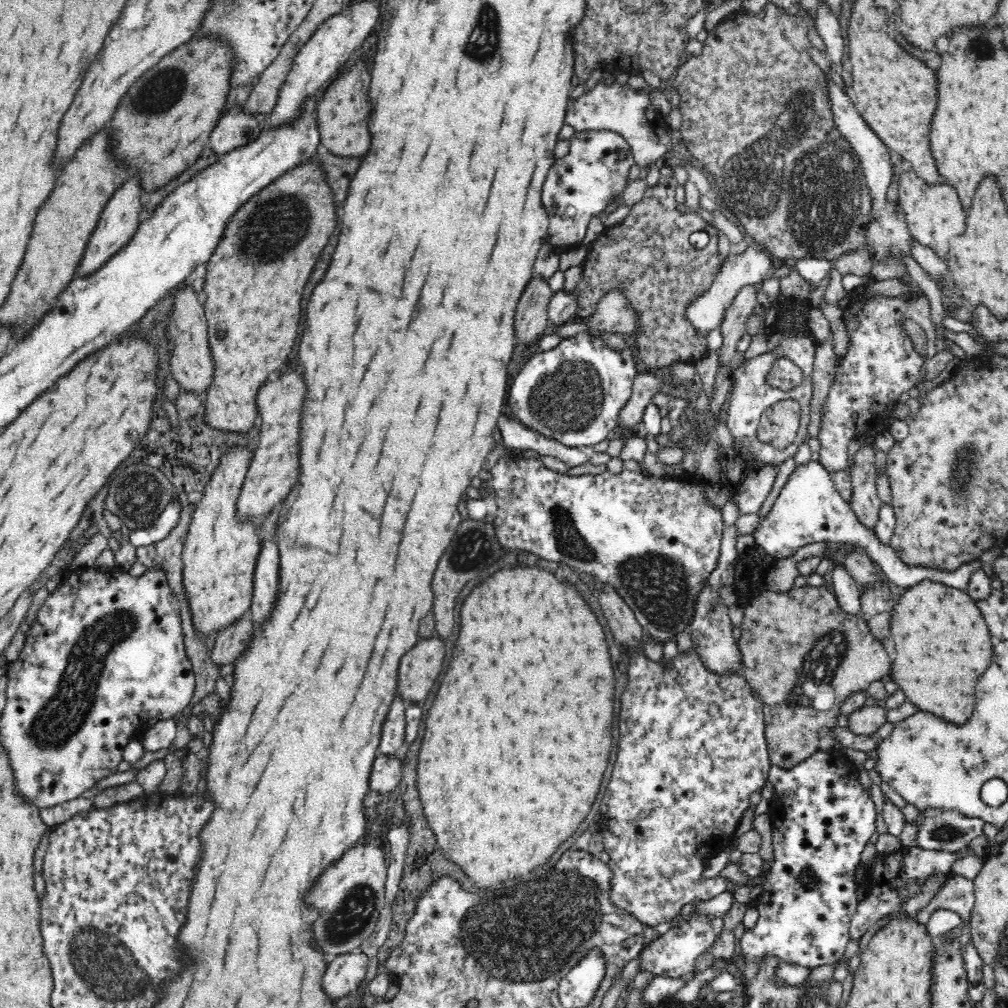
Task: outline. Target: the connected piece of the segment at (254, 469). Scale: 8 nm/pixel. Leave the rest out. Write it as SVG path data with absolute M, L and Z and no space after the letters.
M286 372L279 380L264 383L257 394L257 409L262 426L258 446L254 448L248 474L237 500L237 517L262 516L276 504L282 504L296 486L301 468L301 420L306 384L300 372Z

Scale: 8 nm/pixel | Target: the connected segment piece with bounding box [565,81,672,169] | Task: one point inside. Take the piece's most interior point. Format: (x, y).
(616, 108)

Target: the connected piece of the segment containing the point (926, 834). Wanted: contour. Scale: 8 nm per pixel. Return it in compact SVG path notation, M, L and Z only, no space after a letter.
M927 807L919 814L921 820L912 825L917 827L916 846L924 850L958 852L984 830L980 818L968 818L954 810Z

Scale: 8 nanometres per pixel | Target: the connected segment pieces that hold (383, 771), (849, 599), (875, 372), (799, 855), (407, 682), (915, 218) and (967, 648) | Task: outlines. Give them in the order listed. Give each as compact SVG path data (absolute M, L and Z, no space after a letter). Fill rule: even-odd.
M378 754L370 770L369 790L381 795L392 794L401 780L402 766L394 755Z
M835 563L830 569L828 576L833 593L838 599L839 606L844 612L849 614L857 614L861 608L860 593L857 582L852 578L852 575L841 565Z
M872 276L866 278L866 283L862 284L857 291L855 291L852 295L853 298L850 300L849 305L847 305L845 308L843 308L843 315L844 315L844 322L845 326L849 335L849 349L846 353L846 356L843 356L838 360L837 367L836 367L836 376L834 379L834 383L832 384L830 388L830 392L828 394L826 403L824 404L824 407L822 408L823 412L823 418L822 418L822 425L820 428L820 433L818 435L818 439L820 440L820 461L819 463L825 468L825 470L828 473L832 473L835 471L845 471L847 468L847 448L848 444L850 444L850 440L852 438L858 438L858 437L866 437L868 435L875 436L878 434L878 432L886 432L891 422L893 421L892 411L894 408L894 402L900 398L901 394L904 394L904 392L909 392L909 390L912 387L920 387L922 382L922 367L924 366L924 363L929 359L932 358L936 354L936 335L937 332L935 331L935 327L932 324L932 321L930 321L930 305L929 301L926 296L923 294L919 295L905 295L902 297L890 297L886 296L880 293L874 293L873 290L870 292L867 292L866 289L868 287L873 287L874 279ZM905 320L912 320L912 322L916 322L918 326L924 330L924 333L926 334L926 350L925 353L919 353L916 351L916 347L914 347L914 344L912 340L909 338L906 330L904 329L903 322Z
M816 752L791 769L782 769L778 765L770 767L768 780L775 790L768 812L773 826L774 859L766 873L756 876L750 886L760 886L762 894L754 904L759 912L757 925L744 933L740 941L744 980L754 979L766 958L776 958L778 964L784 962L814 970L838 962L846 950L850 920L859 903L854 872L861 864L864 845L876 832L876 808L868 791L857 779L856 768L846 758L838 758L836 762L830 755Z
M440 638L420 640L402 658L398 668L398 694L410 702L424 702L442 672L444 642Z
M906 167L900 174L898 195L898 202L904 209L906 223L914 240L918 241L920 246L930 247L938 257L946 257L951 240L966 230L966 214L956 189L943 180L936 184L928 184L912 168Z
M922 580L900 595L891 616L892 640L898 650L892 662L894 681L920 711L954 724L966 724L972 717L974 686L992 662L990 632L974 602L967 591Z

